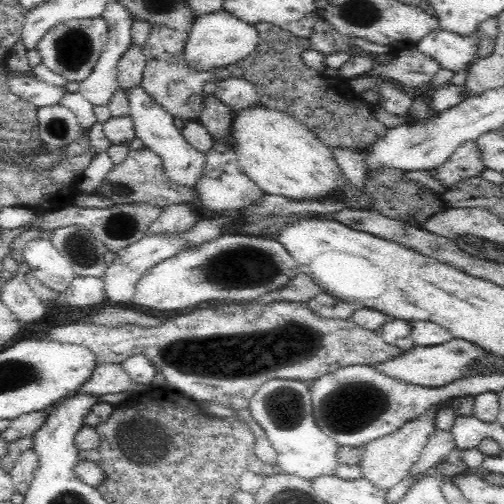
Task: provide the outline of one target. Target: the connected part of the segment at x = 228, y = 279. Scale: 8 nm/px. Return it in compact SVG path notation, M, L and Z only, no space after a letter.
M224 233L193 249L176 253L150 268L135 285L132 302L154 310L182 310L202 302L252 302L289 284L300 268L277 240L240 233Z

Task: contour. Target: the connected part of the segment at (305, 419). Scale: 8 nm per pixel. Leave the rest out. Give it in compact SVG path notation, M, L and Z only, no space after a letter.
M272 378L253 394L248 406L252 417L266 431L277 453L277 471L309 481L318 476L335 474L339 465L338 444L315 423L311 392L304 381Z

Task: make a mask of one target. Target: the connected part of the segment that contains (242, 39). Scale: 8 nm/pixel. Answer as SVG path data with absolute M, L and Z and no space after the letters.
M223 8L216 12L196 17L184 44L184 61L196 71L209 71L218 66L228 67L232 62L246 58L258 44L258 31L255 25L244 23Z

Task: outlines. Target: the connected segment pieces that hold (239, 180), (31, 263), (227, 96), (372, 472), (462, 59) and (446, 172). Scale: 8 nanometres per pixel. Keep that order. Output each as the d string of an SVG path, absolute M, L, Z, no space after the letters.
M214 141L212 150L206 153L204 172L193 187L196 188L196 193L200 197L202 216L226 210L242 210L264 200L264 196L266 196L256 183L244 175L244 171L238 166L234 152L218 141Z
M50 239L27 242L23 248L23 258L34 277L54 292L62 294L76 276L67 258L54 248Z
M229 77L215 83L215 95L234 113L257 104L256 94L250 82L242 78Z
M464 395L460 397L452 397L444 402L437 403L436 406L430 406L429 410L422 414L419 418L412 420L412 422L406 422L404 426L400 426L398 430L383 436L382 438L376 438L368 444L364 444L360 449L360 470L362 476L369 480L378 490L388 491L393 486L396 486L404 476L409 474L410 468L418 460L422 447L428 442L429 436L434 432L436 412L440 408L446 408L446 405L450 405L459 417L472 417L474 397L472 395Z
M432 30L421 38L414 48L438 62L440 68L454 74L468 69L475 60L479 47L479 36L472 32L470 36L460 36L447 30Z
M474 141L464 142L442 166L427 172L446 187L460 183L463 179L480 177L484 169L482 153Z

